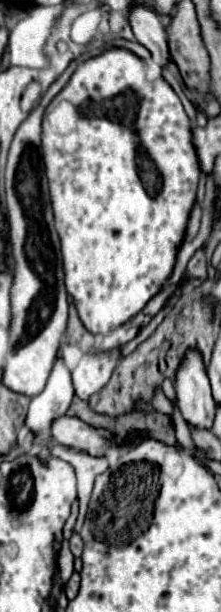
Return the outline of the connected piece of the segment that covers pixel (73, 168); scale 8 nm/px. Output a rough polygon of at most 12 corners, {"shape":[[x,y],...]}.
{"shape":[[110,48],[42,121],[92,334],[172,274],[200,166],[162,78]]}

